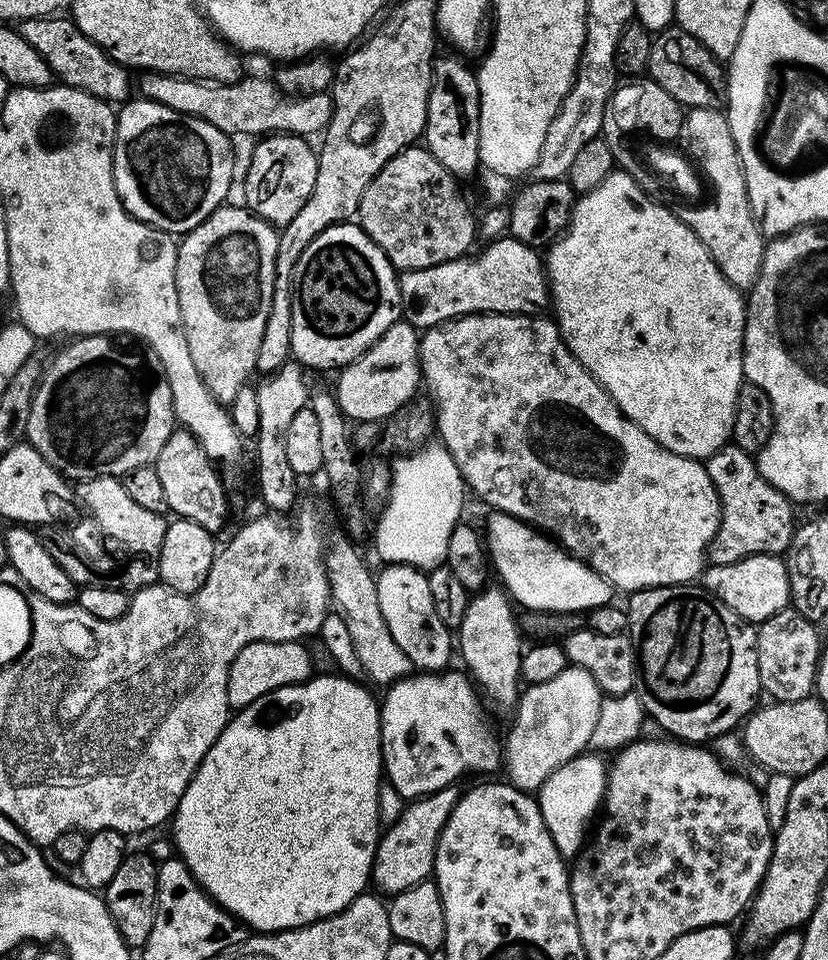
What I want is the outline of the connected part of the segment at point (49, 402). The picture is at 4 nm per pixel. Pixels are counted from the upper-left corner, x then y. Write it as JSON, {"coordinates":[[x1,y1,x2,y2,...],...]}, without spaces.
{"coordinates":[[82,336,65,343,68,345,52,361,50,359,47,361,44,377,41,378,32,399,28,435,26,437,27,443,31,444,34,450,38,450,38,454,42,454,42,458,46,458,46,462,50,462,50,466,54,466,65,478,72,482,93,480,99,476,123,478,130,470,138,470,138,466,155,464,158,454,162,454,162,446,166,446,166,438,170,438,170,434,175,432,178,427,174,398,170,394,168,383,163,378,152,380,151,370,144,365,144,360,138,353,131,352,128,348,112,348,112,343,114,343,114,340,110,336]]}

